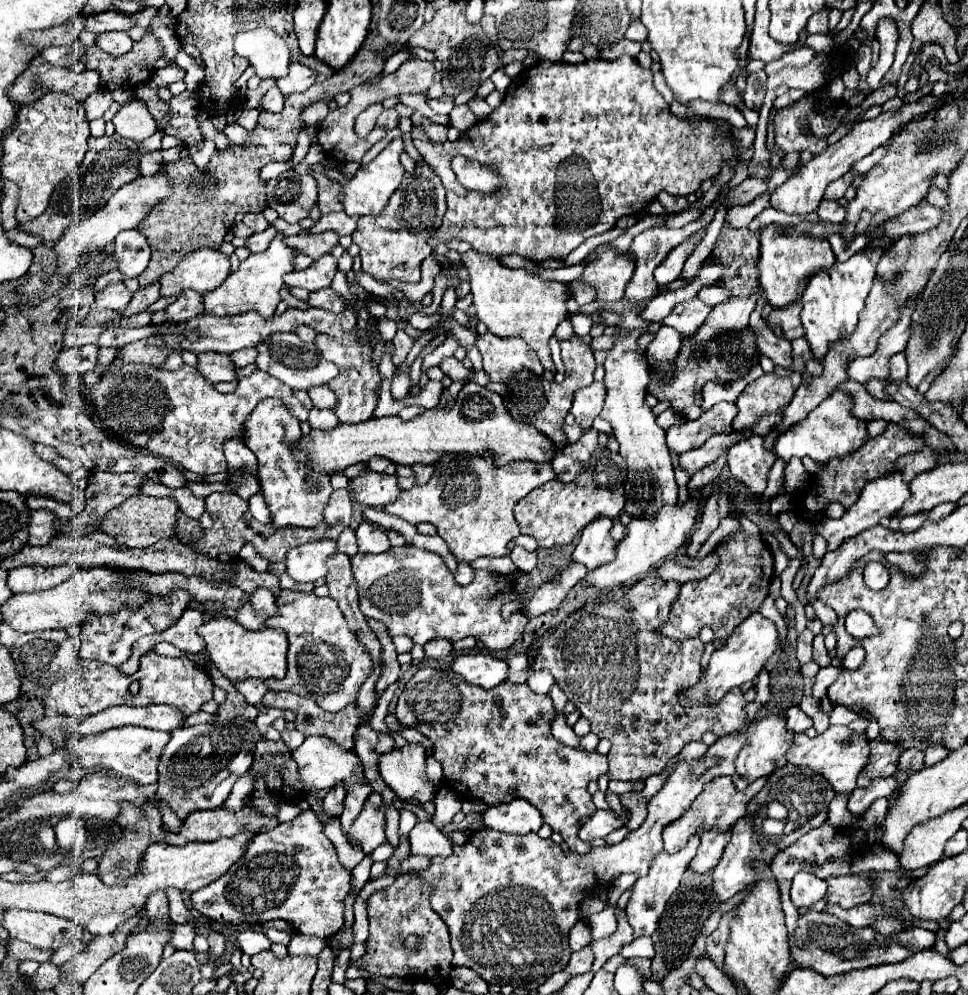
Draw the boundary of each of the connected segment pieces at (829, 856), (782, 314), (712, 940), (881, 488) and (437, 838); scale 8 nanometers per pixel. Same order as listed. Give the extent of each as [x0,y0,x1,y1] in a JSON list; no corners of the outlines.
[[770,823,854,935],[764,303,804,341],[706,907,737,978],[816,471,912,551],[410,821,454,857]]

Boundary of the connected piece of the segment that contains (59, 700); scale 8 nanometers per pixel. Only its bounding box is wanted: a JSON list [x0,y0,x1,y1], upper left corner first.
[42,651,214,721]

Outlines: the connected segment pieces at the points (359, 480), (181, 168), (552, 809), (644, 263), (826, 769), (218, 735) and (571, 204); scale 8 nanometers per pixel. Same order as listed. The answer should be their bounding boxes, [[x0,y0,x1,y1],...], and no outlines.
[[352,473,402,507],[138,49,386,287],[396,665,608,845],[626,207,716,301],[786,719,868,795],[158,719,260,819],[412,55,736,261]]

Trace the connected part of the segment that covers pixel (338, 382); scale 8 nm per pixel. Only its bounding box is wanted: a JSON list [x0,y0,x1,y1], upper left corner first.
[314,313,382,424]

